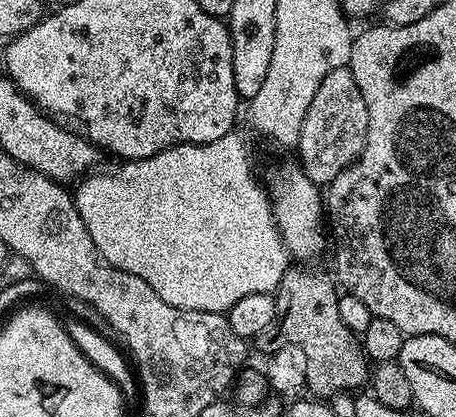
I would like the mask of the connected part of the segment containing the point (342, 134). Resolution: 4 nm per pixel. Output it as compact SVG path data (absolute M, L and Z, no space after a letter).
M343 66L326 72L326 80L318 84L318 92L314 92L314 100L310 100L310 109L306 112L306 120L302 120L298 139L298 162L306 176L317 184L333 182L360 157L369 124L366 100L362 100L362 92L358 92L351 70Z

